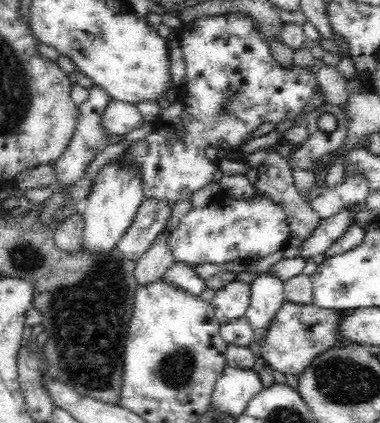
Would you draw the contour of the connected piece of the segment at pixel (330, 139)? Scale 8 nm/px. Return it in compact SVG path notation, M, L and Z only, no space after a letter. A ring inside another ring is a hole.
M323 103L315 108L308 113L304 122L309 130L310 139L306 139L302 145L296 146L294 152L288 155L292 169L299 168L311 171L309 165L314 160L340 147L346 137L346 119L341 106ZM326 113L334 115L336 118L336 129L334 131L322 131L318 127L318 119Z

